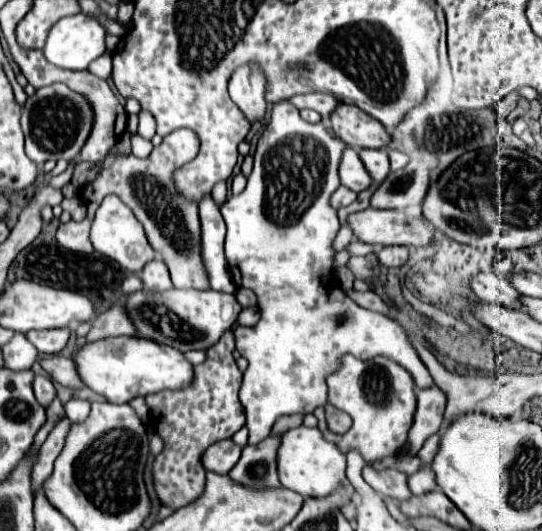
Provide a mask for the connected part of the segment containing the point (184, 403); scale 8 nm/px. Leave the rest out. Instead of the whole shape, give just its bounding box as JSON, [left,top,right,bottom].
[147,329,245,509]

